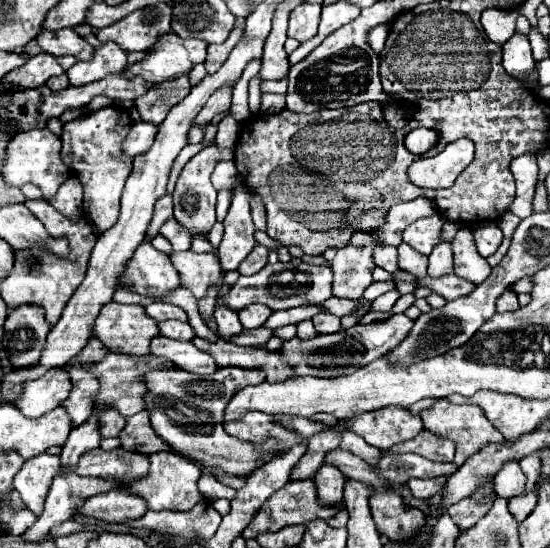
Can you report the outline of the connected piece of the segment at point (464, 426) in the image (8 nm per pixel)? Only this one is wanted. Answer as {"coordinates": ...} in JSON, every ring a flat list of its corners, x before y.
{"coordinates":[[439,400,435,406,427,408,421,412,421,420,423,420,423,428,439,434,439,436,445,436,449,440,455,440,457,442,457,450,455,450,455,464,457,466,463,466,467,458,471,458,475,452,483,450,483,446,487,444,503,444,505,438,503,434,487,420,487,416,483,414,483,410,477,406,477,404,465,404,465,406,457,406,457,404,451,404,447,400]]}

